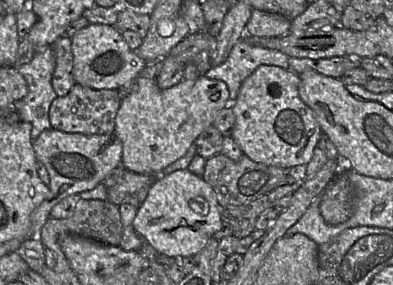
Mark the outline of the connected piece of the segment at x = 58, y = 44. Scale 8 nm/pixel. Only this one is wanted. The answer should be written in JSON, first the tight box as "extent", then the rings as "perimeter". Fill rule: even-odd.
{"extent":[50,36,75,97],"perimeter":[[[62,36],[50,45],[56,59],[52,86],[56,95],[60,97],[68,94],[75,84],[71,44],[70,38]]]}

